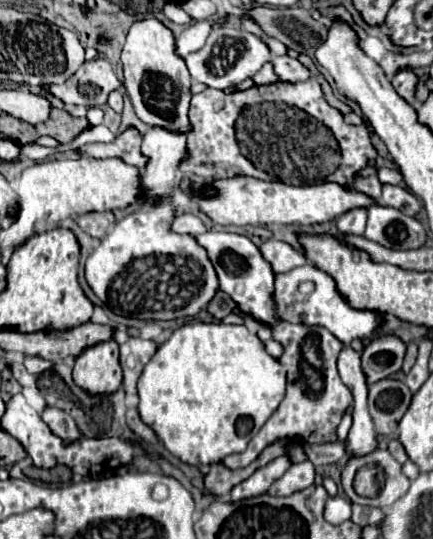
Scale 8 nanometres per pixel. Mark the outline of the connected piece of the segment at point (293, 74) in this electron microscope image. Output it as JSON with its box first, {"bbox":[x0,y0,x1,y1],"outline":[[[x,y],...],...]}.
{"bbox":[273,55,311,83],"outline":[[[289,55],[273,59],[273,67],[275,67],[275,73],[279,75],[279,79],[283,79],[283,81],[297,83],[297,81],[307,81],[311,77],[309,69],[305,65],[301,65],[297,59],[291,59]]]}

